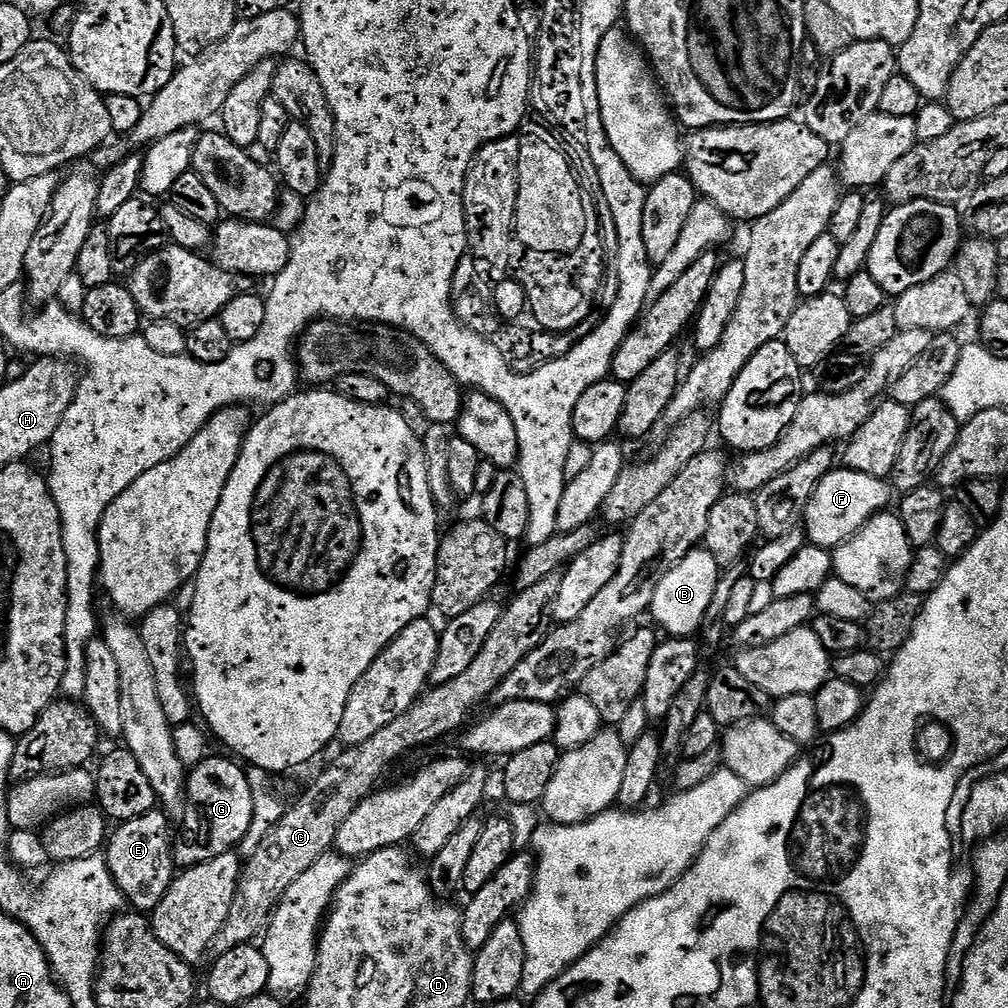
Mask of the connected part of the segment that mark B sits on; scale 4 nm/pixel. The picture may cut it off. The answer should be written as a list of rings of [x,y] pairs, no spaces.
[[[697,546],[686,554],[658,582],[650,609],[653,616],[672,636],[692,636],[701,631],[706,610],[710,610],[710,598],[720,581],[722,566],[707,548]]]

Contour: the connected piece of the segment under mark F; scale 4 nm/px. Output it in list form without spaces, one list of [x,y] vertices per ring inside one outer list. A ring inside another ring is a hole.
[[[847,466],[828,472],[826,478],[818,482],[804,511],[802,527],[807,543],[834,550],[842,542],[846,542],[868,519],[889,507],[888,499],[891,498],[893,489],[890,484],[888,489],[888,484],[887,479],[862,474]]]

